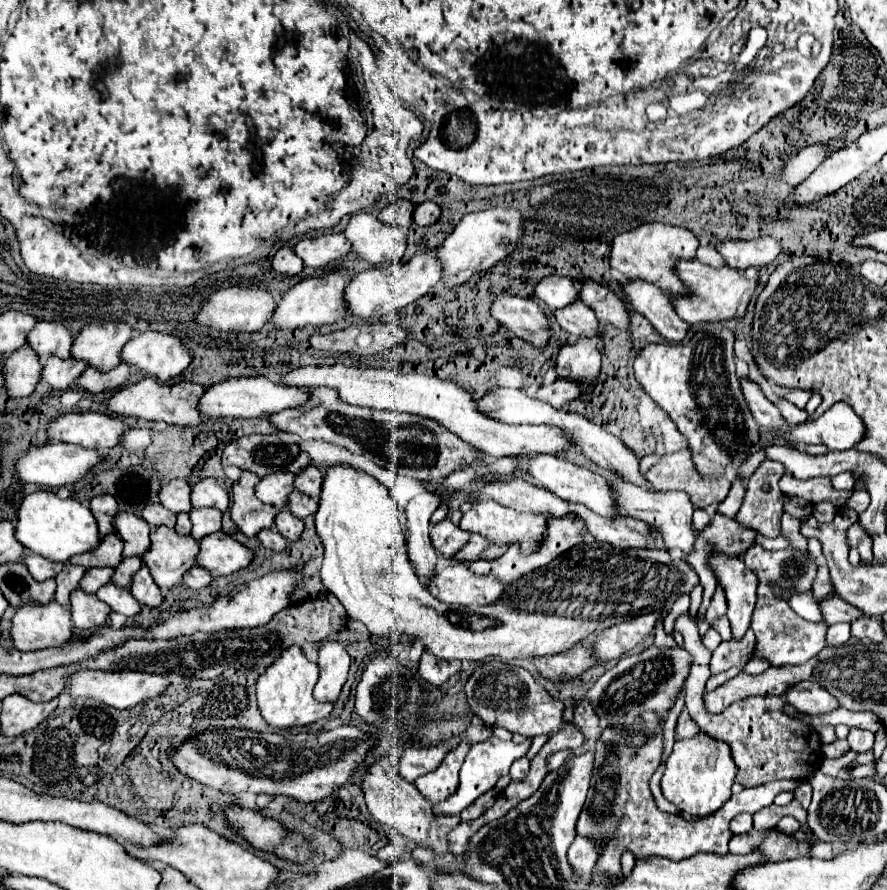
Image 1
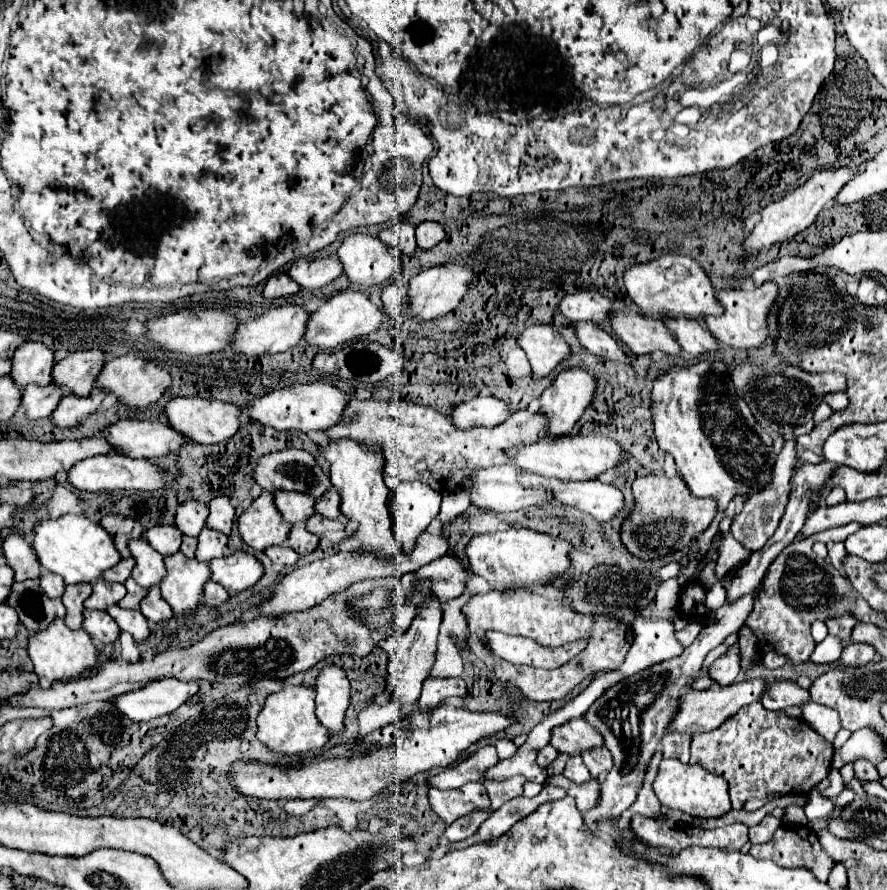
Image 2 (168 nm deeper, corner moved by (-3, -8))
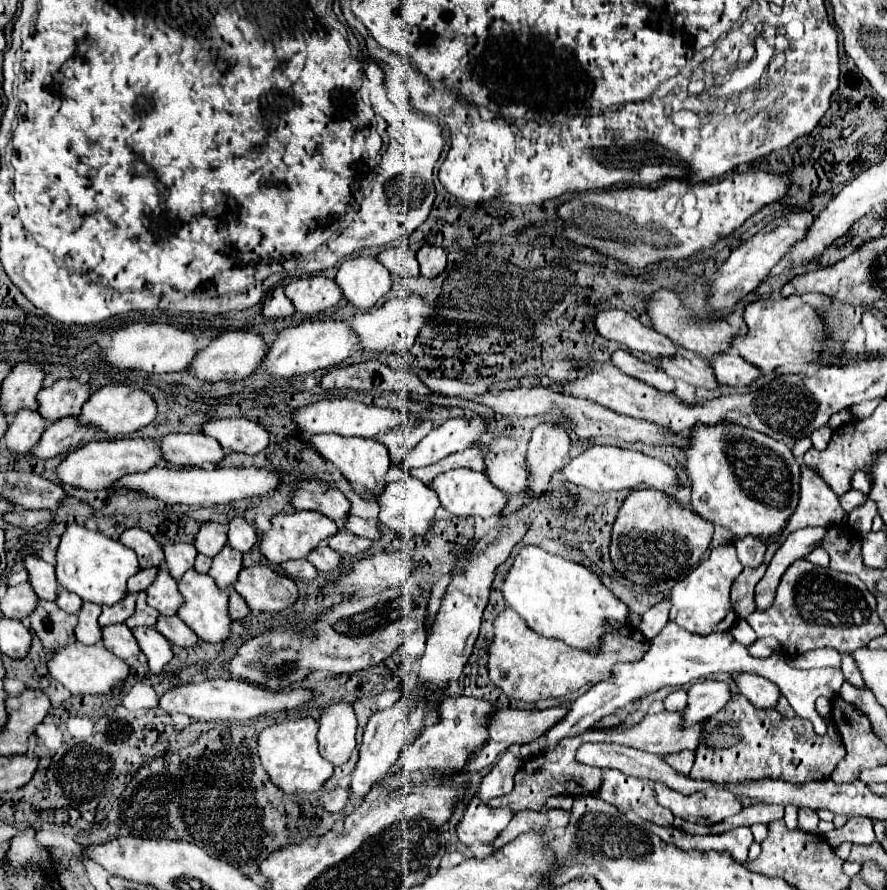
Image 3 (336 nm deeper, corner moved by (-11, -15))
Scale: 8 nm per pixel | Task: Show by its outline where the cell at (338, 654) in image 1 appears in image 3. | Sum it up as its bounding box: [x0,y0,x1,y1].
[319,703,357,765]

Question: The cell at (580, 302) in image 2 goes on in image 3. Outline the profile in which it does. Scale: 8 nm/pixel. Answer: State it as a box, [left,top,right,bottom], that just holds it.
[595,311,675,361]

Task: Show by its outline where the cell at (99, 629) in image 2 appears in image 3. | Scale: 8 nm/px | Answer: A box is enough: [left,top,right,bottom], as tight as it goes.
[103,625,141,659]

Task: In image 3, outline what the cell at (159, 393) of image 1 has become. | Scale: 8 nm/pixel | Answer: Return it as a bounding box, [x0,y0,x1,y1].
[203,417,269,455]

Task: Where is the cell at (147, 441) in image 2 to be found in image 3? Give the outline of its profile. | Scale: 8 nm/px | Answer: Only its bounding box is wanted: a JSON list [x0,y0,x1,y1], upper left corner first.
[159,433,227,467]

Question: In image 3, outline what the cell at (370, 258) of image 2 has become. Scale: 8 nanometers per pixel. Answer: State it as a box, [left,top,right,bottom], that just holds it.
[335,257,391,309]

